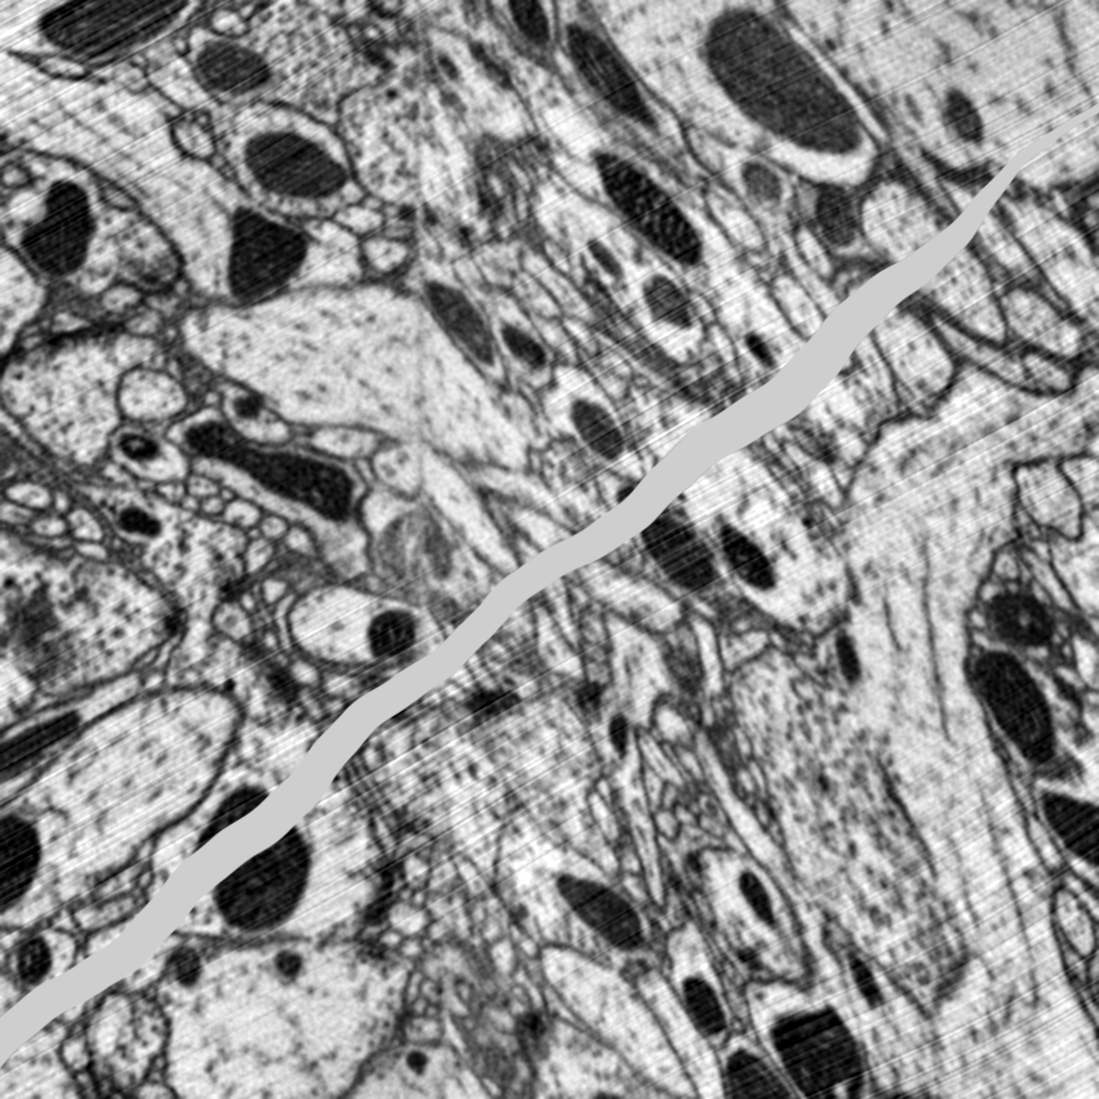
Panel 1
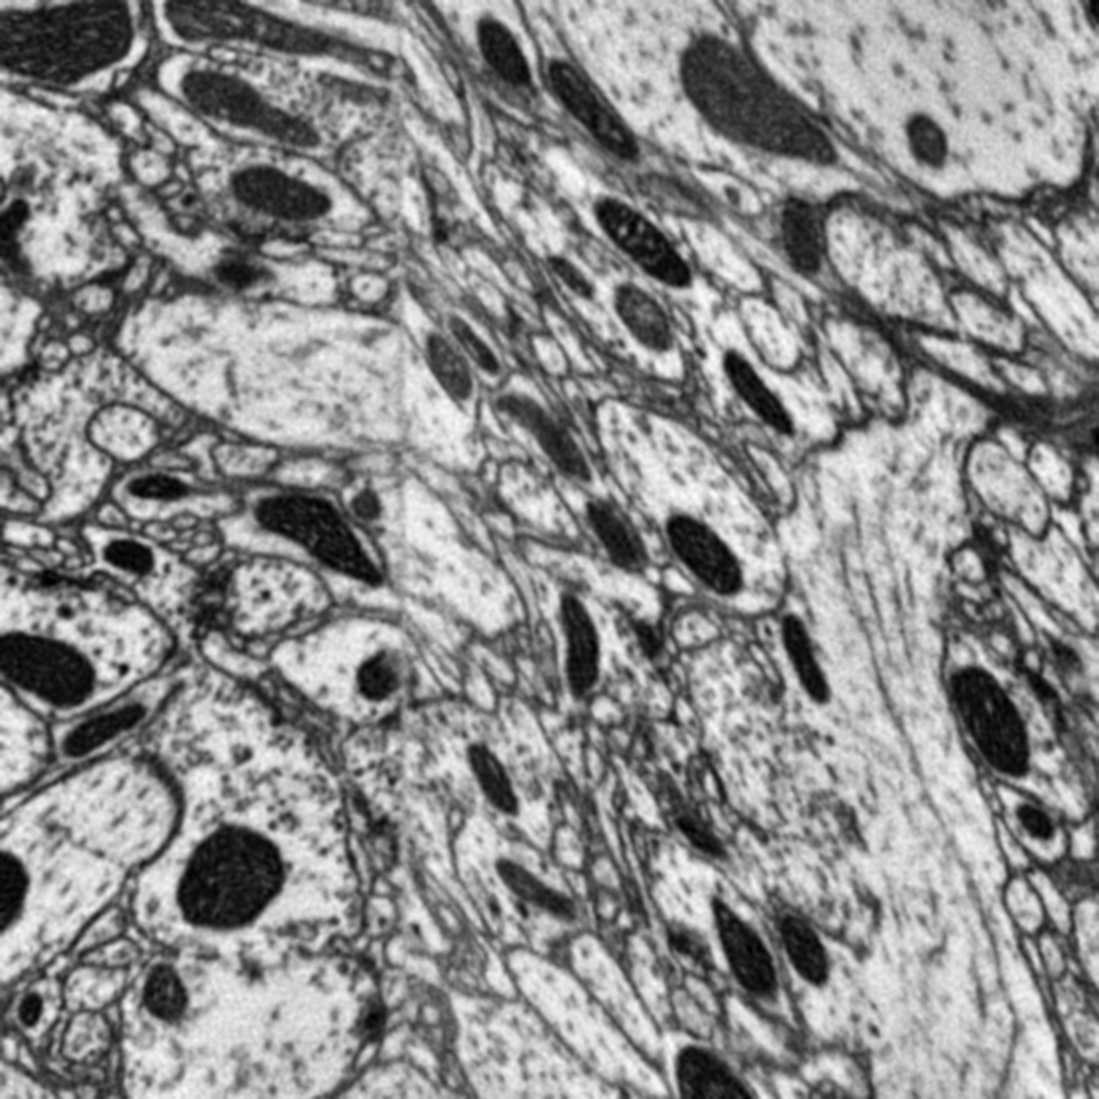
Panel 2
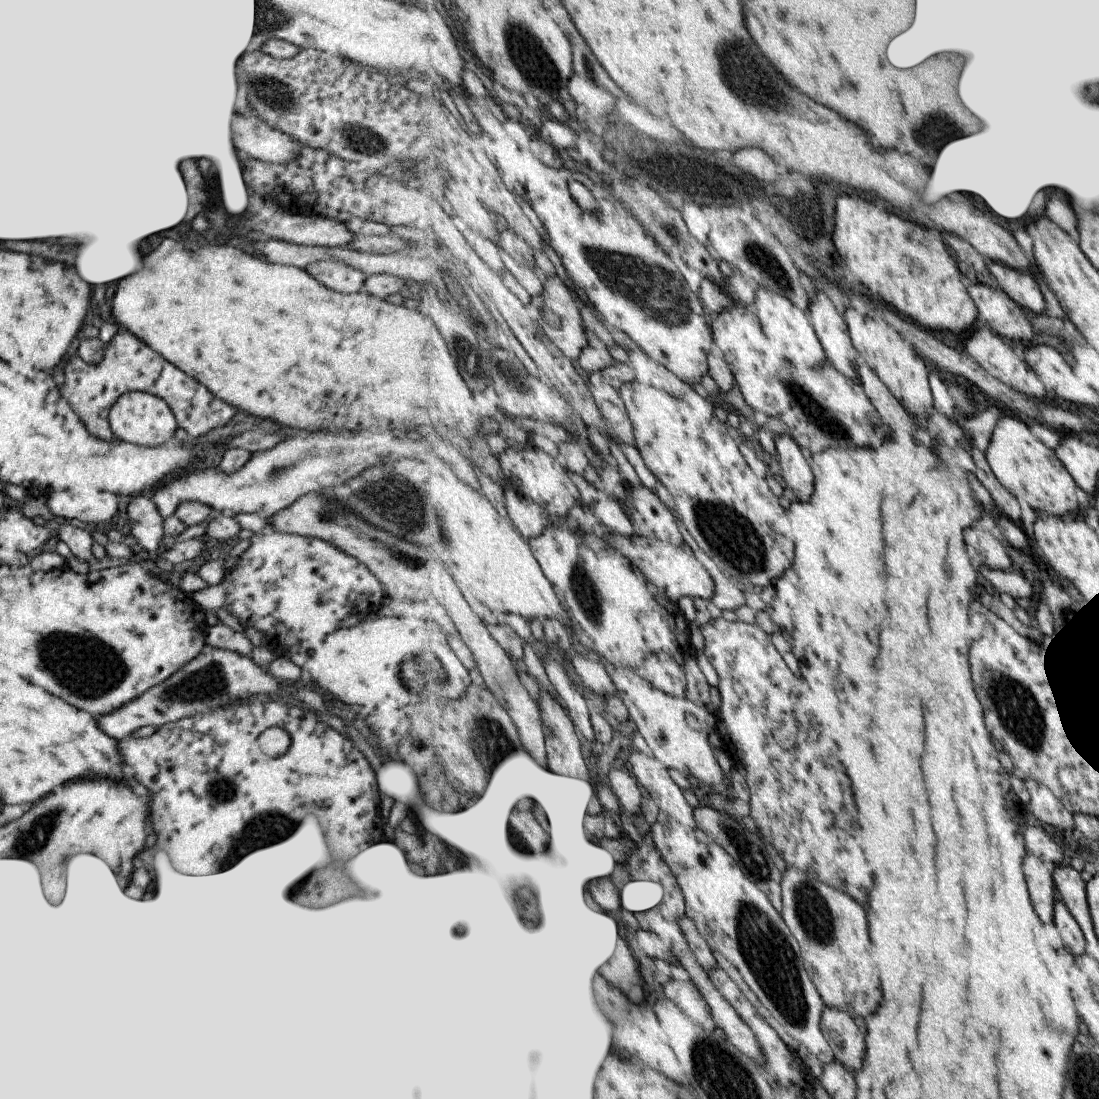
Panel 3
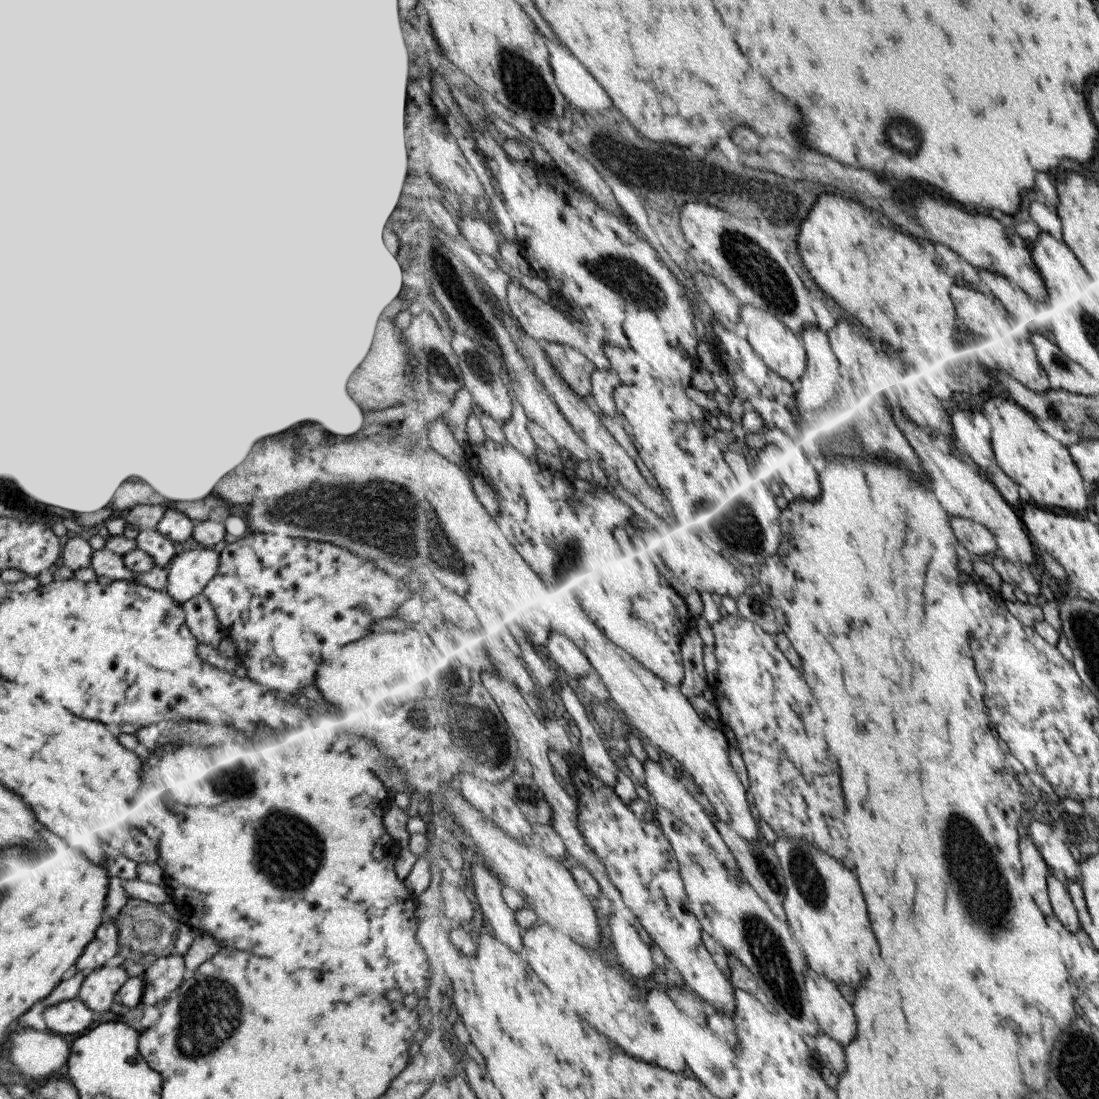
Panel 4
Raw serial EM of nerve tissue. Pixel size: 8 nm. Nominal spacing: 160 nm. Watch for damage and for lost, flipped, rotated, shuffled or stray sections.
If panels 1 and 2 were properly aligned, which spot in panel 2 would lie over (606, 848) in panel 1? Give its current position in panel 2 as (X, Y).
(572, 850)

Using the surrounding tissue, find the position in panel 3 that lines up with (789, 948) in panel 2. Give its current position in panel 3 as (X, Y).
(813, 937)

